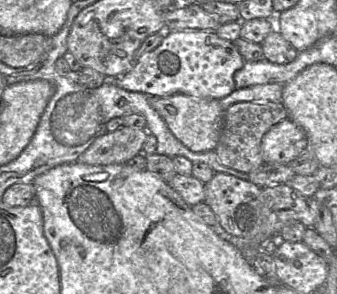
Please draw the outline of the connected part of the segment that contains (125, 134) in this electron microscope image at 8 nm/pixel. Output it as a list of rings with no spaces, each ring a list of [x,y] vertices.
[[[122,126],[98,137],[75,162],[95,166],[125,164],[132,157],[143,154],[147,134],[146,128]]]

